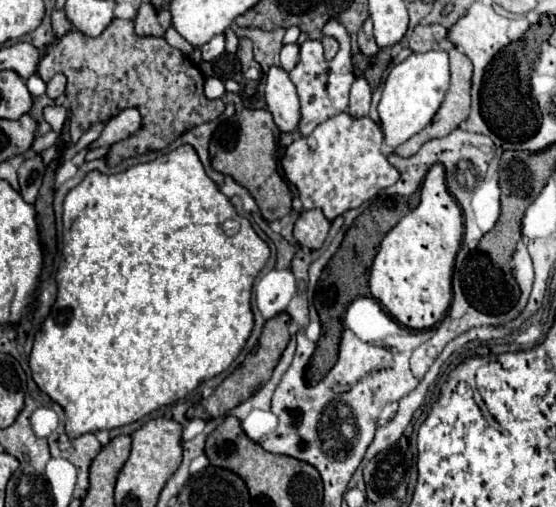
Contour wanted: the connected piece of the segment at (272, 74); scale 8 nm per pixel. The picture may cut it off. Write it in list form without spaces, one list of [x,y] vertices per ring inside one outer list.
[[[273,66],[267,72],[265,84],[265,102],[267,110],[273,114],[275,124],[281,132],[297,132],[299,128],[299,96],[295,84],[283,68]]]

